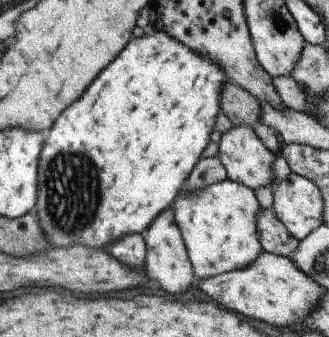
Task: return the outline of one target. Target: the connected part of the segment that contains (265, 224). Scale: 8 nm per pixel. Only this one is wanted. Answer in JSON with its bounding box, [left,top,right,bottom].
[257,207,299,258]

